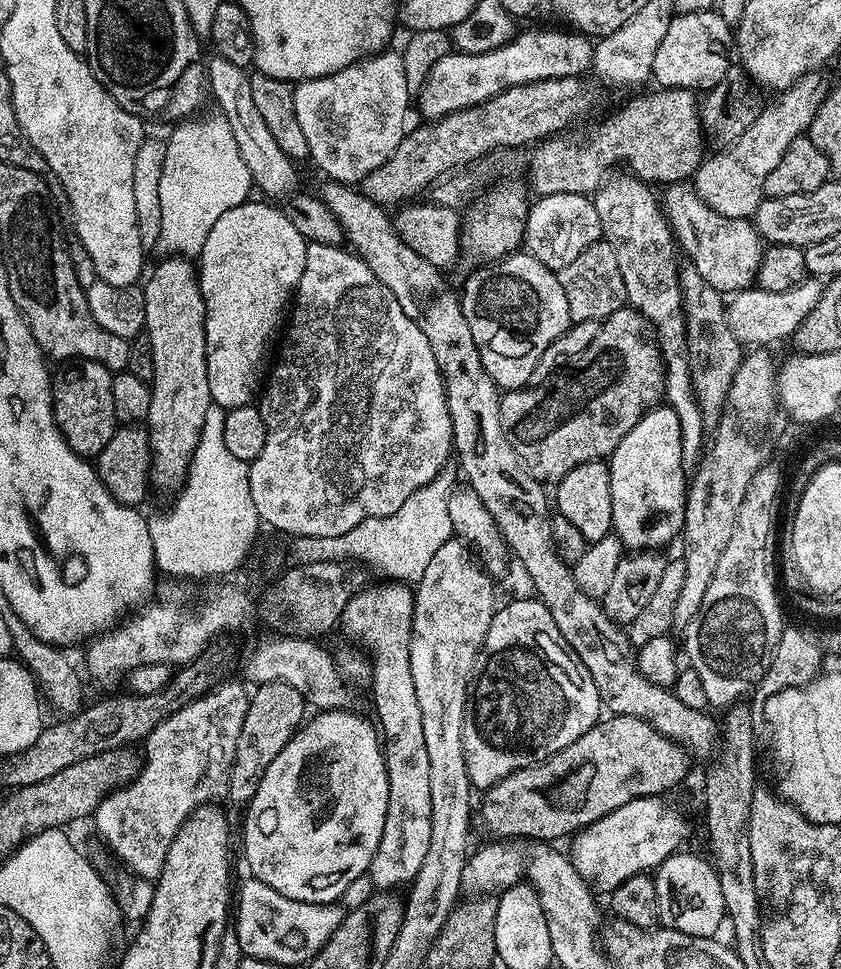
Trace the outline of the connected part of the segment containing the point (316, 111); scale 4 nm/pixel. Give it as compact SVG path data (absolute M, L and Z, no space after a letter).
M385 50L377 55L367 57L358 61L356 64L346 66L346 70L338 70L329 76L322 78L314 78L313 80L301 80L295 85L294 106L298 114L298 122L302 125L302 130L306 133L306 140L310 142L311 163L316 163L322 171L328 175L327 179L332 182L354 182L363 179L366 173L372 169L377 169L390 156L394 154L394 150L398 150L398 146L402 142L402 138L406 134L404 128L404 119L408 116L408 95L410 89L406 82L406 74L404 73L404 58L399 51Z

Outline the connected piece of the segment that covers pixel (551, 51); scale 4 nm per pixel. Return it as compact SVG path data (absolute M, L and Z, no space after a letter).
M567 30L568 32L524 32L521 31L519 35L508 41L508 43L503 44L500 48L495 48L489 52L474 52L471 54L463 54L457 52L458 54L454 56L444 56L441 55L437 59L436 65L432 67L432 73L425 81L425 87L423 89L422 95L424 98L420 104L421 117L424 118L435 118L438 116L445 116L450 112L456 112L458 109L469 108L474 104L480 104L483 100L488 100L489 97L501 91L503 88L509 88L514 84L529 84L535 80L549 80L550 78L562 78L563 76L574 76L577 78L583 77L583 72L586 73L592 67L592 50L594 47L593 41L589 39L587 35L576 33L572 30Z

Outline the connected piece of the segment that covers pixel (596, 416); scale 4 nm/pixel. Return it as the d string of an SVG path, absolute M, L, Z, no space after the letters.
M622 307L601 323L594 342L590 342L590 346L586 346L586 350L578 354L571 366L557 372L546 382L508 390L501 395L500 417L504 437L510 442L510 446L514 446L520 461L526 465L535 480L558 482L582 462L611 457L618 442L622 442L622 438L626 438L626 434L634 430L644 413L657 407L665 399L666 360L661 349L657 345L656 349L648 341L652 336L651 330L653 331L649 321L635 308Z

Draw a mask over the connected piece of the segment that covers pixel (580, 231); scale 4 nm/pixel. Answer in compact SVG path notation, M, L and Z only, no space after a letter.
M559 192L553 196L540 196L528 211L528 226L524 231L527 251L553 270L565 268L586 246L601 239L604 226L596 209L595 199L583 192Z

